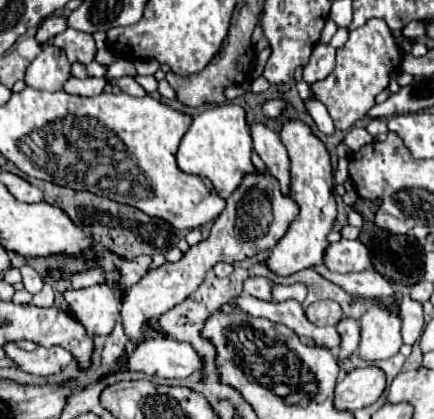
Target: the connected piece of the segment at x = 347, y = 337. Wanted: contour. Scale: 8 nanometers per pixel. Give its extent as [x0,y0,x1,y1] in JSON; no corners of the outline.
[336,317,360,361]

